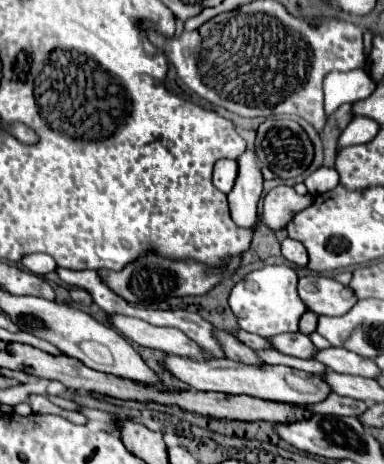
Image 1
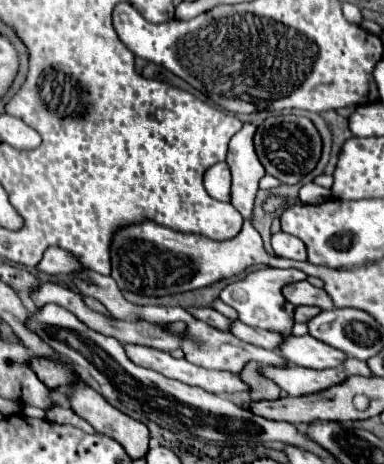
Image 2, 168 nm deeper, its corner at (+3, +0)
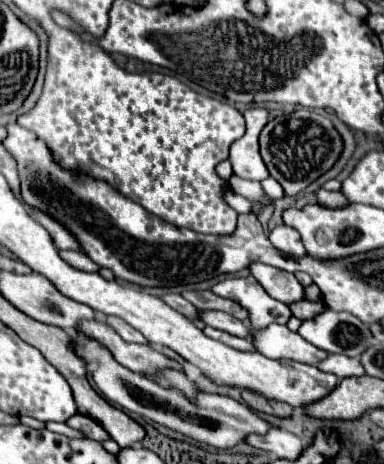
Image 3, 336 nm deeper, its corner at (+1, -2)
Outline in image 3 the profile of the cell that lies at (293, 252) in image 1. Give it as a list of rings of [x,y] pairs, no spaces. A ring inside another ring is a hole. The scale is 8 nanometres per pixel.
[[[279,225],[275,227],[271,233],[269,233],[269,241],[275,249],[279,249],[281,253],[285,255],[291,255],[291,257],[303,257],[307,255],[303,243],[301,243],[301,237],[295,229],[287,227],[287,225]]]

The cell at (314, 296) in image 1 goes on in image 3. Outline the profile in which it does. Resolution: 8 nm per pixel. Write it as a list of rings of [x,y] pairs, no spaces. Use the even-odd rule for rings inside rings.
[[[253,263],[249,269],[251,269],[253,277],[265,287],[265,291],[273,299],[283,301],[287,305],[305,299],[305,289],[295,279],[295,275],[291,275],[287,271],[279,271],[277,267],[269,267],[263,263]]]

